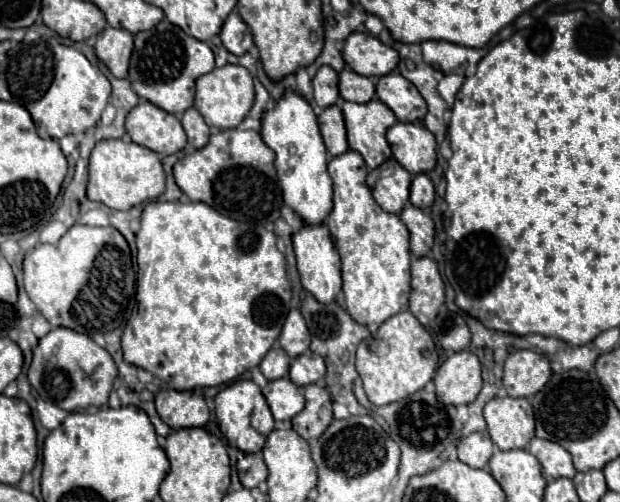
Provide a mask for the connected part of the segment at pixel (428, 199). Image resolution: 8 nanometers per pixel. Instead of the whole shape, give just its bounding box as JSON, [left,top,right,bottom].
[410,174,434,210]

